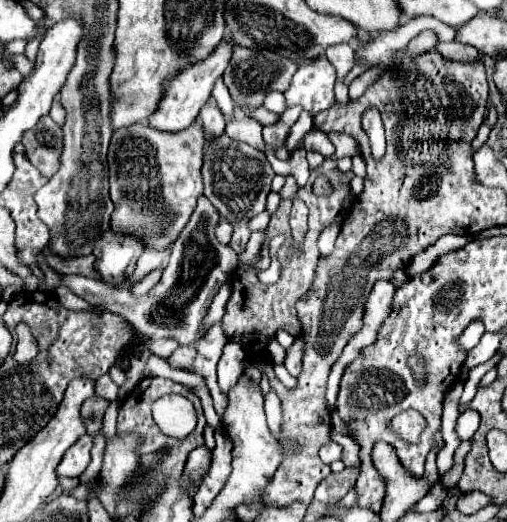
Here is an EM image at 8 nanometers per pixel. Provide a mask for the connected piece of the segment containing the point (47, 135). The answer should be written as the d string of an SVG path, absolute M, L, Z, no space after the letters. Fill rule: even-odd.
M45 115L33 129L29 129L29 133L25 133L21 143L25 147L25 157L47 179L51 179L53 173L57 173L59 169L63 131L53 123L49 115Z

